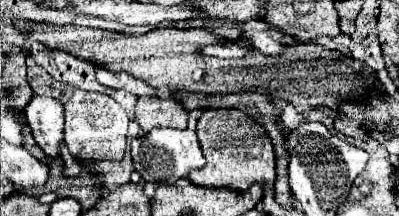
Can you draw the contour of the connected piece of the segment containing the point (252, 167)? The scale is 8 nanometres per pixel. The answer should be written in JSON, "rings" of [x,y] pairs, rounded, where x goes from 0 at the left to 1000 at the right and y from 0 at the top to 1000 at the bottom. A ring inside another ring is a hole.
{"rings":[[[516,509],[496,556],[491,620],[516,722],[516,769],[481,796],[471,824],[511,870],[576,870],[617,889],[632,852],[682,861],[692,833],[687,676],[652,574],[602,509]]]}

